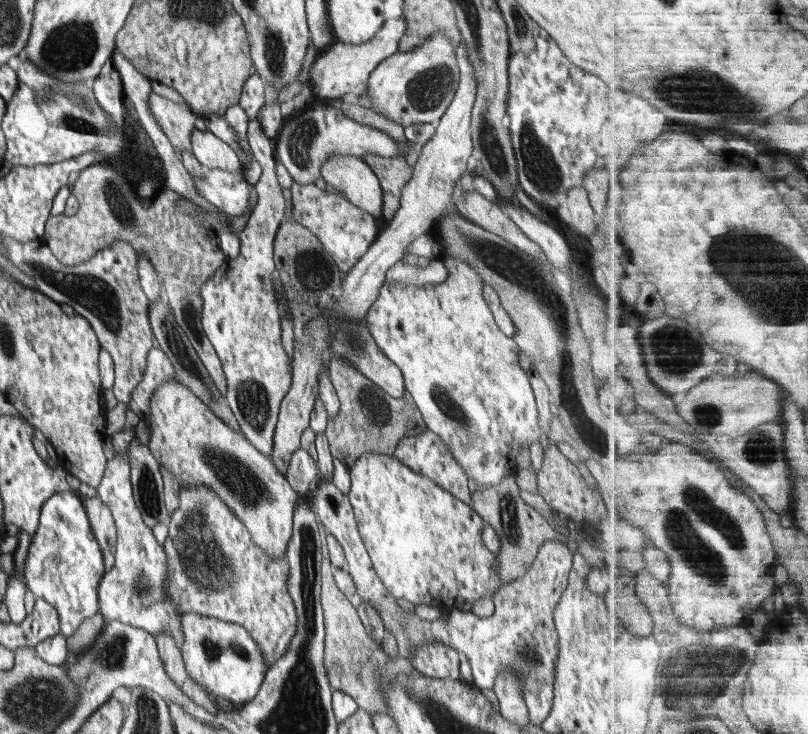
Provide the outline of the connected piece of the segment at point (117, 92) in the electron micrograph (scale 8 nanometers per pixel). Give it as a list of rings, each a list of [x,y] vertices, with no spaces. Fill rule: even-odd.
[[[110,68],[108,72],[99,74],[94,82],[92,82],[94,96],[98,99],[98,103],[102,105],[102,109],[106,111],[109,118],[115,124],[122,124],[124,113],[124,103],[122,103],[123,86],[120,73],[114,68]]]

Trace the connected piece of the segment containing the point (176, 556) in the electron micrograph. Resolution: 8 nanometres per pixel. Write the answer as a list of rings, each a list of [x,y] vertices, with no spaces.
[[[204,484],[180,488],[179,507],[170,515],[168,536],[164,543],[166,551],[166,567],[168,576],[164,580],[167,600],[173,602],[178,611],[196,613],[214,617],[226,622],[236,623],[246,628],[252,639],[262,649],[268,669],[280,656],[284,657],[290,647],[290,639],[298,629],[296,606],[291,602],[286,579],[288,579],[288,556],[284,552],[282,558],[270,558],[262,552],[262,548],[252,540],[250,532],[244,524],[234,516],[234,512]]]

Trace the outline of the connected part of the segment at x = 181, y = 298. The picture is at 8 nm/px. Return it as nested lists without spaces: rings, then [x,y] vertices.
[[[96,162],[79,173],[78,179],[70,188],[79,202],[77,213],[73,216],[52,215],[46,223],[42,240],[58,262],[66,266],[88,262],[94,253],[110,247],[110,243],[118,239],[130,241],[137,258],[146,255],[146,259],[150,259],[150,263],[154,265],[163,284],[164,296],[174,311],[178,325],[190,339],[218,391],[226,396],[227,379],[221,360],[203,332],[201,324],[203,304],[200,288],[226,259],[214,227],[208,220],[204,220],[200,211],[194,214],[176,212],[176,201],[182,199],[182,194],[169,188],[161,188],[155,197],[146,203],[138,196],[136,184],[126,180],[110,164]]]

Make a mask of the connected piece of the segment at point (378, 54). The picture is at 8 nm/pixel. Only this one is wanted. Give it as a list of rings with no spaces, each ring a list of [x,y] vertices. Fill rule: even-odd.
[[[400,16],[385,20],[380,31],[366,42],[360,44],[334,42],[330,47],[320,50],[308,72],[314,96],[322,101],[331,98],[341,99],[346,94],[354,94],[362,106],[372,109],[372,103],[366,95],[368,78],[379,63],[398,52],[398,43],[404,34],[406,34],[406,18]]]

